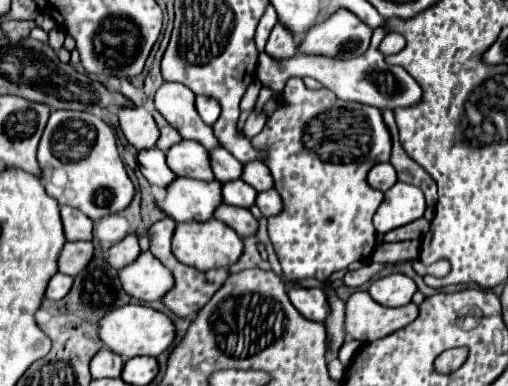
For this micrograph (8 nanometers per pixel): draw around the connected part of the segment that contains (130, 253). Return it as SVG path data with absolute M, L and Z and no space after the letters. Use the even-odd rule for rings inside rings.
M127 235L125 239L121 239L119 243L115 243L115 245L111 245L107 249L107 263L111 267L115 267L115 269L121 269L127 263L131 263L139 253L141 253L141 249L139 249L137 237L135 235Z

